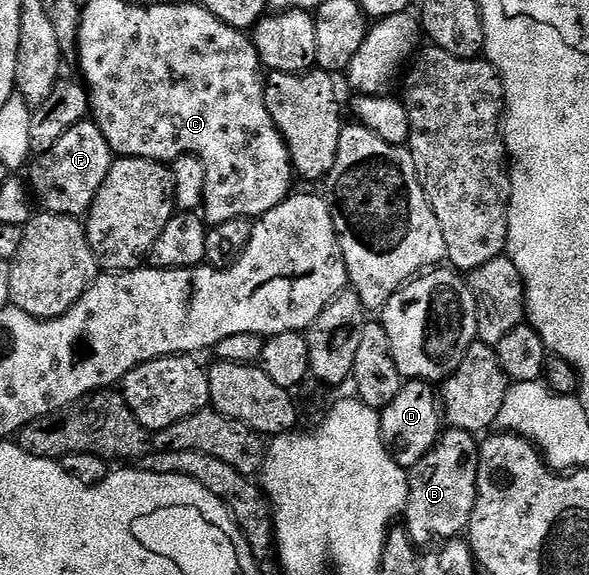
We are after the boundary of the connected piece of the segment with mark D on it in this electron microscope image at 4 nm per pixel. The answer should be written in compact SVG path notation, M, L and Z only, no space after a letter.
M405 381L398 396L394 396L379 415L382 440L392 453L393 460L405 468L418 464L418 460L434 448L442 433L442 406L438 401L437 387L431 382Z

